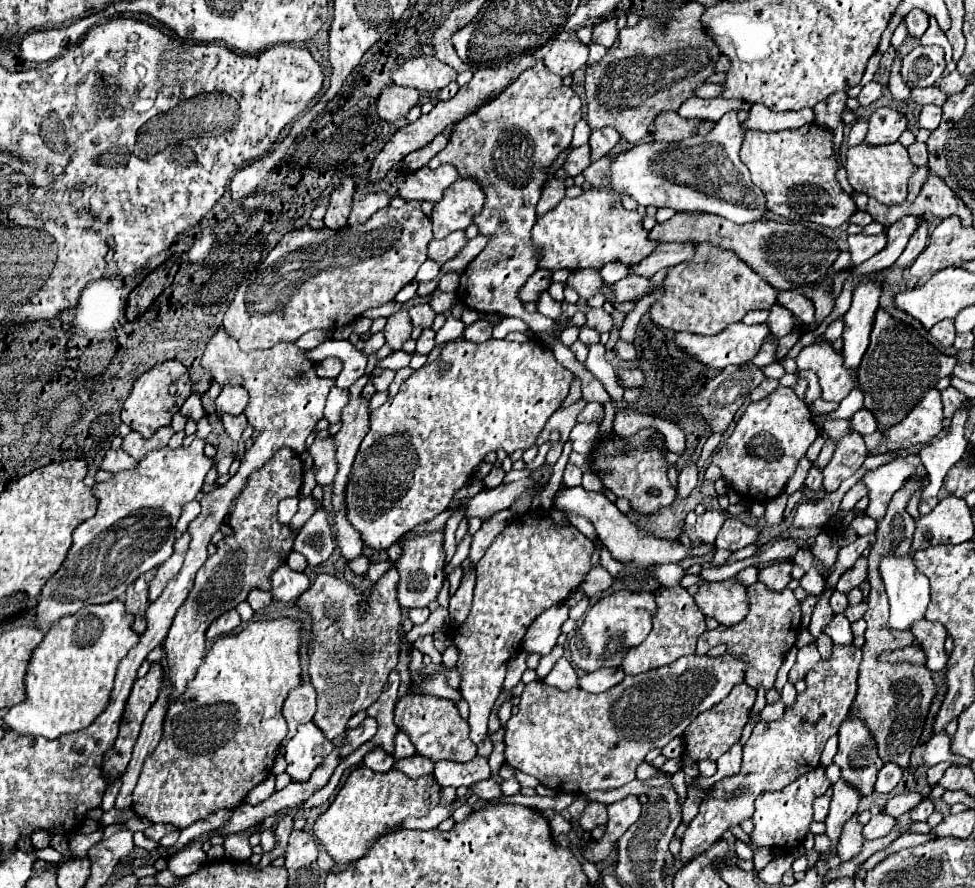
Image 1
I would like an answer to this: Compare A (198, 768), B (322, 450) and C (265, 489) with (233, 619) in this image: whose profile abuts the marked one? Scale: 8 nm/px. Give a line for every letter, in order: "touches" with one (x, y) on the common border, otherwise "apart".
A: touches (224, 635)
B: apart
C: touches (214, 620)

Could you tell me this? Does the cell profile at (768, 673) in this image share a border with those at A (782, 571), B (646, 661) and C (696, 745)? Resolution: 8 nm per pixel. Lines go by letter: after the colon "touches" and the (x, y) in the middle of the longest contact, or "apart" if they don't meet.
A: touches (770, 588)
B: touches (697, 641)
C: touches (749, 685)

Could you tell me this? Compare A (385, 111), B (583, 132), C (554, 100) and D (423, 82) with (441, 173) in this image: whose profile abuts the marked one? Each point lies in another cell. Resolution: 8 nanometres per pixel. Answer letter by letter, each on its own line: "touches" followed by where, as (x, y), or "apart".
A: apart
B: apart
C: touches (448, 164)
D: apart

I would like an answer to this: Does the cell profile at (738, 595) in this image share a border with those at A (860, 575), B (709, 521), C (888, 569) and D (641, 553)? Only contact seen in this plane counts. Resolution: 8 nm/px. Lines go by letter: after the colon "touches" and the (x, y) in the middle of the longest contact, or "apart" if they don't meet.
A: apart
B: apart
C: apart
D: apart

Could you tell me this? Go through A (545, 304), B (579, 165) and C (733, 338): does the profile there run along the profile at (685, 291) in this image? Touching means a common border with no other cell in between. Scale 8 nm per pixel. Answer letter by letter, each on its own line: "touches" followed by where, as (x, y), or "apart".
A: apart
B: apart
C: touches (708, 335)

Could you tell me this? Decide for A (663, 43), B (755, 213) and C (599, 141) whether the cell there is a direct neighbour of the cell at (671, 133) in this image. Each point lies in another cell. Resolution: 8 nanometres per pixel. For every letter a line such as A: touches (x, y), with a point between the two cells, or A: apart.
A: touches (661, 112)
B: touches (675, 142)
C: apart

